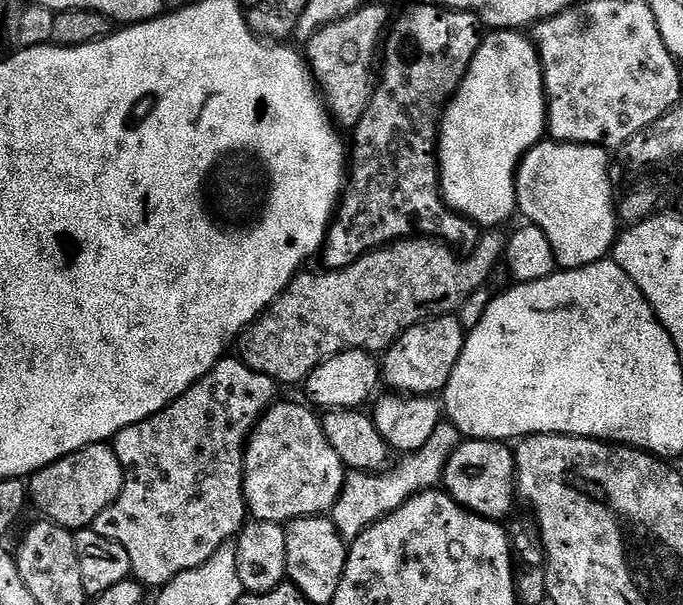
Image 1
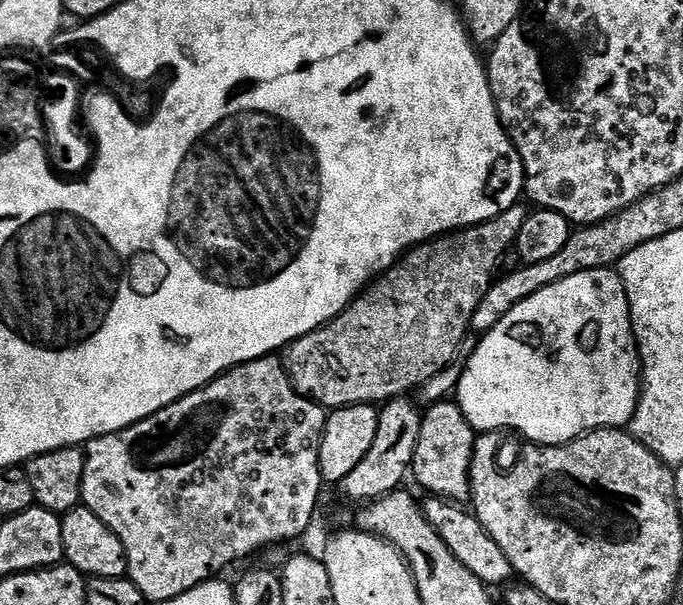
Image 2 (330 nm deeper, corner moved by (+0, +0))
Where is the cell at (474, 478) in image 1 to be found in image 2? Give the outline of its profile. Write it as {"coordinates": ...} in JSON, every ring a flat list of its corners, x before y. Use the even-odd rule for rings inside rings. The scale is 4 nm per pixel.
{"coordinates":[[451,399,433,404,420,417,418,446,410,469,411,475,433,497,449,502,464,502,472,495,472,455,476,449,476,429,466,422,466,414]]}

